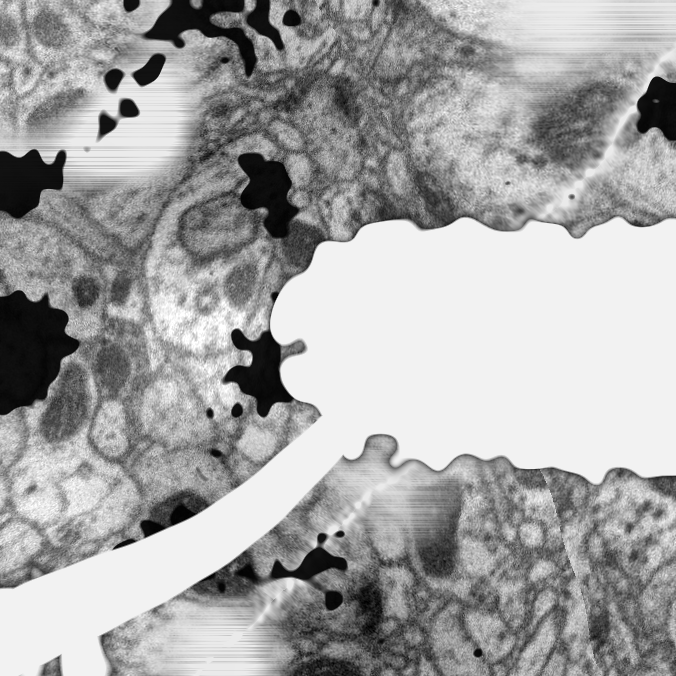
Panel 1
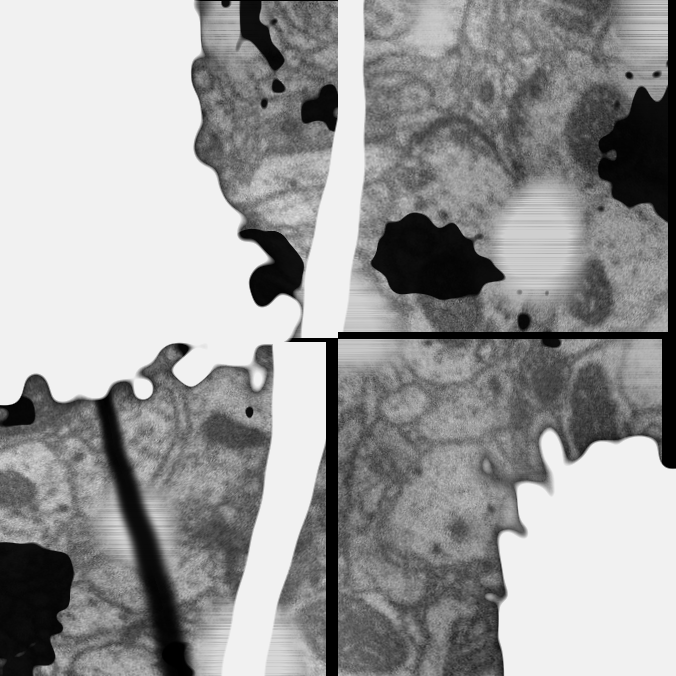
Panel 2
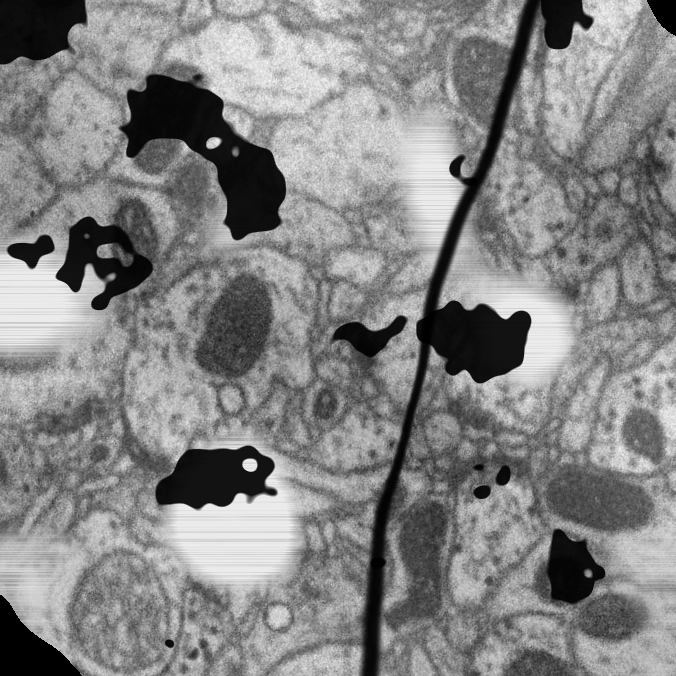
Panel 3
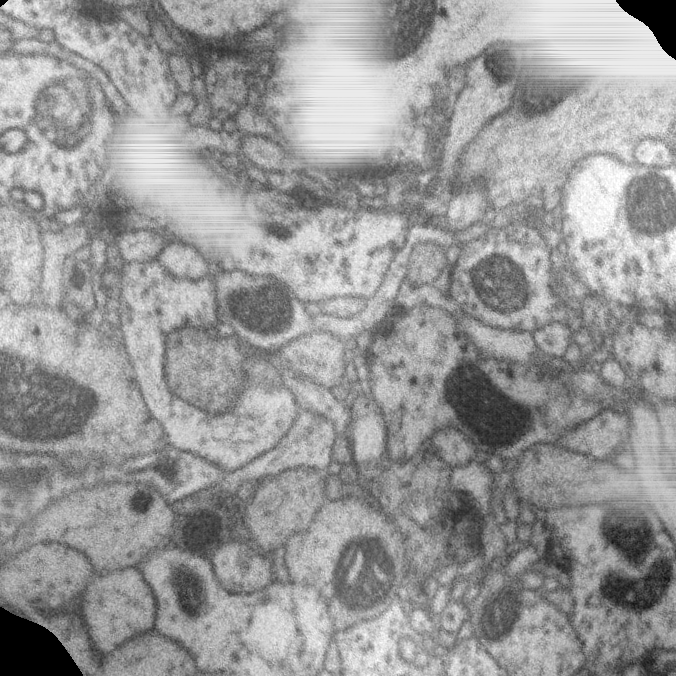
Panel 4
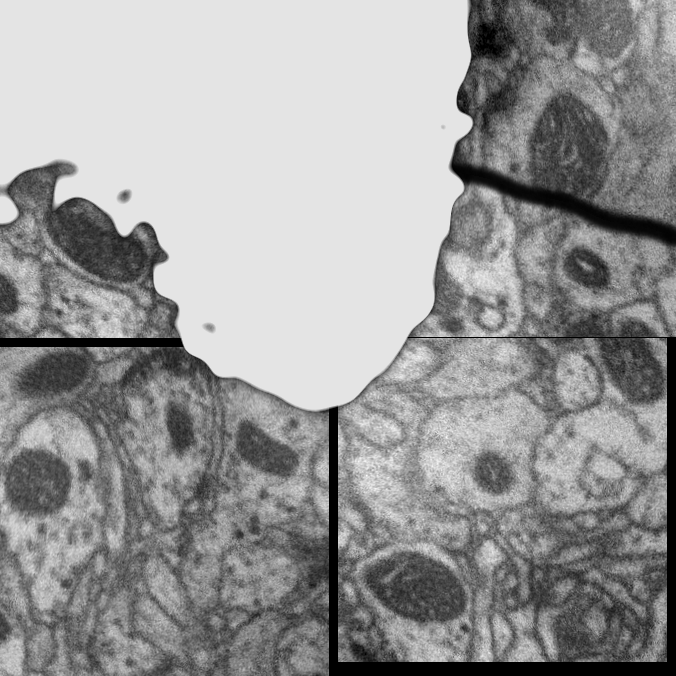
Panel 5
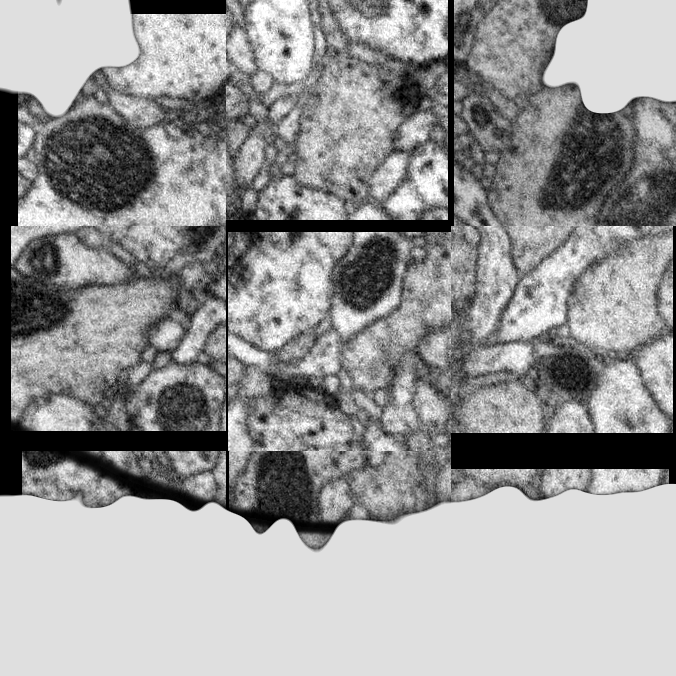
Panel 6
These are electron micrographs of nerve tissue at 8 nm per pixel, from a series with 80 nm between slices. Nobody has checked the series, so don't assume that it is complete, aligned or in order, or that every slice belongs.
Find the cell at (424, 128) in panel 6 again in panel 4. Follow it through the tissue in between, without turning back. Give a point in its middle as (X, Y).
(143, 244)

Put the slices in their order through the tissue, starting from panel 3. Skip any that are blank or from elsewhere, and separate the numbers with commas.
3, 2, 5, 1, 4, 6

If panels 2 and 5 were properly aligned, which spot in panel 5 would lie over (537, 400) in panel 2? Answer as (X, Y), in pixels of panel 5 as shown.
(549, 342)

